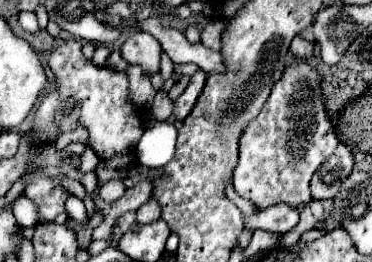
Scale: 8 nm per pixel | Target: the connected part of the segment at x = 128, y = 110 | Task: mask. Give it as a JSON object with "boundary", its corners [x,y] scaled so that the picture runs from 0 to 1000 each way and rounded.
{"boundary":[[[210,153],[167,160],[156,183],[134,198],[129,252],[151,282],[145,351],[124,359],[108,412],[91,443],[97,534],[129,534],[151,511],[145,496],[145,427],[172,427],[177,374],[204,374],[204,405],[215,405],[210,473],[237,489],[237,557],[258,573],[274,603],[296,603],[323,580],[360,580],[376,519],[382,519],[382,427],[344,397],[344,305],[333,275],[301,275],[290,260],[258,260],[242,229],[220,214],[220,168]]]}

